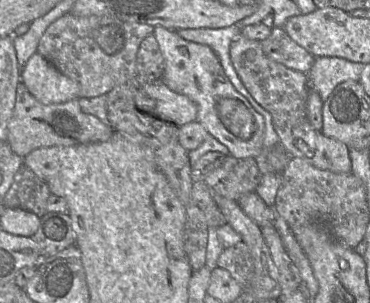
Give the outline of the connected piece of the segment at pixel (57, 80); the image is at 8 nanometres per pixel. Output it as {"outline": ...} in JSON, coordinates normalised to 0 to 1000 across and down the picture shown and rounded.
{"outline":[[[103,172],[57,224],[57,271],[108,337],[170,340],[216,323],[214,287]]]}

